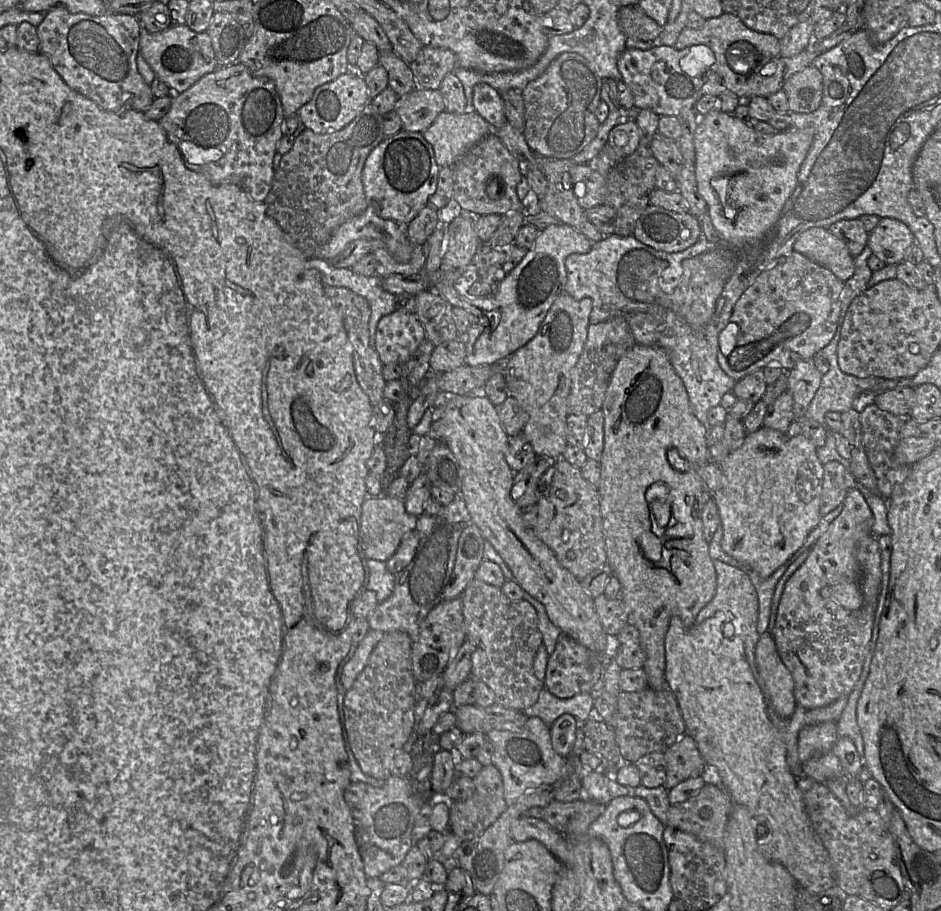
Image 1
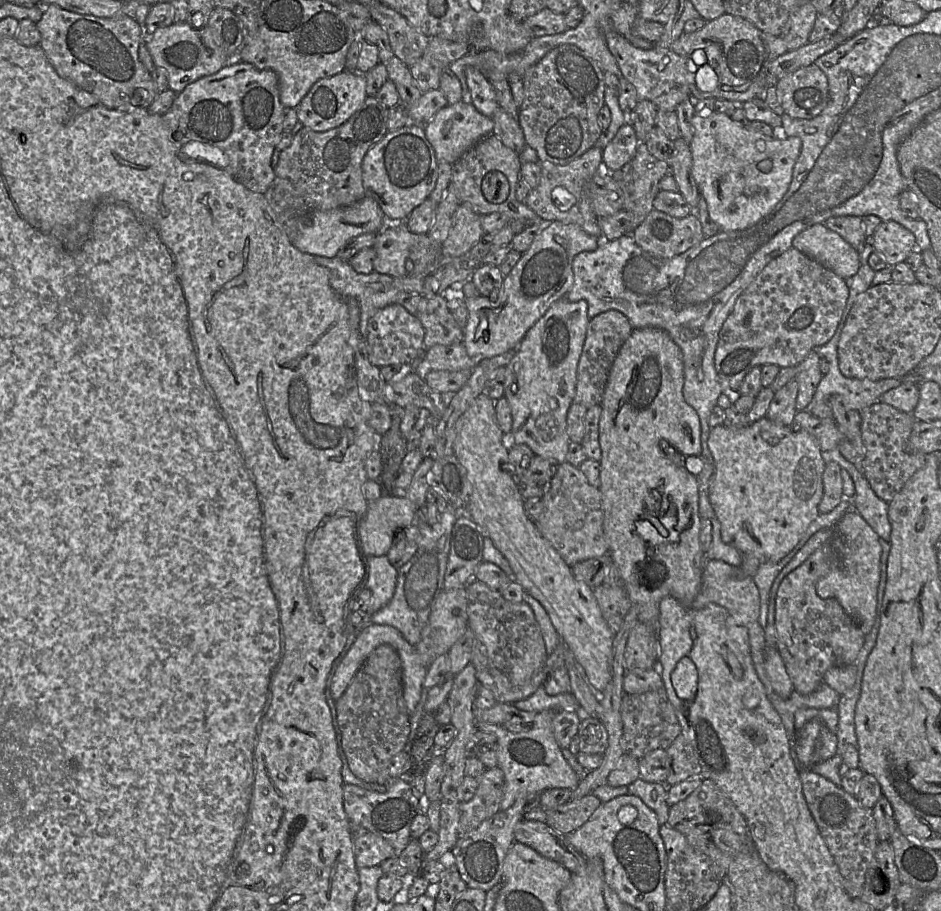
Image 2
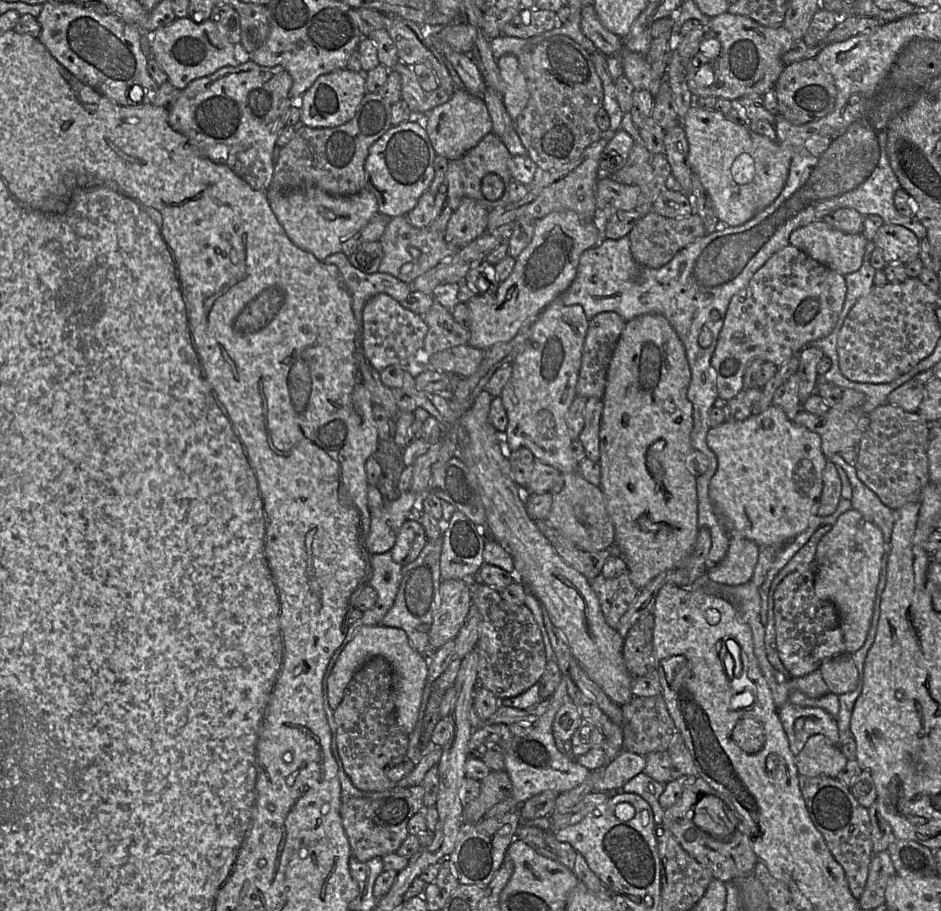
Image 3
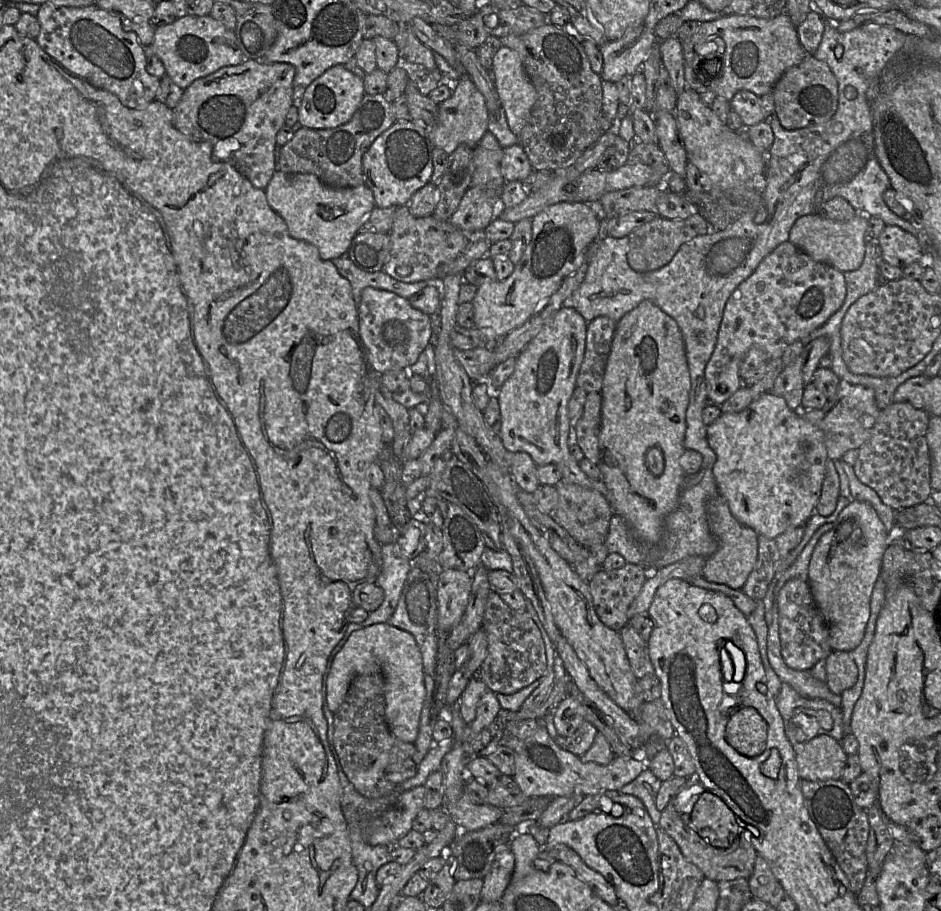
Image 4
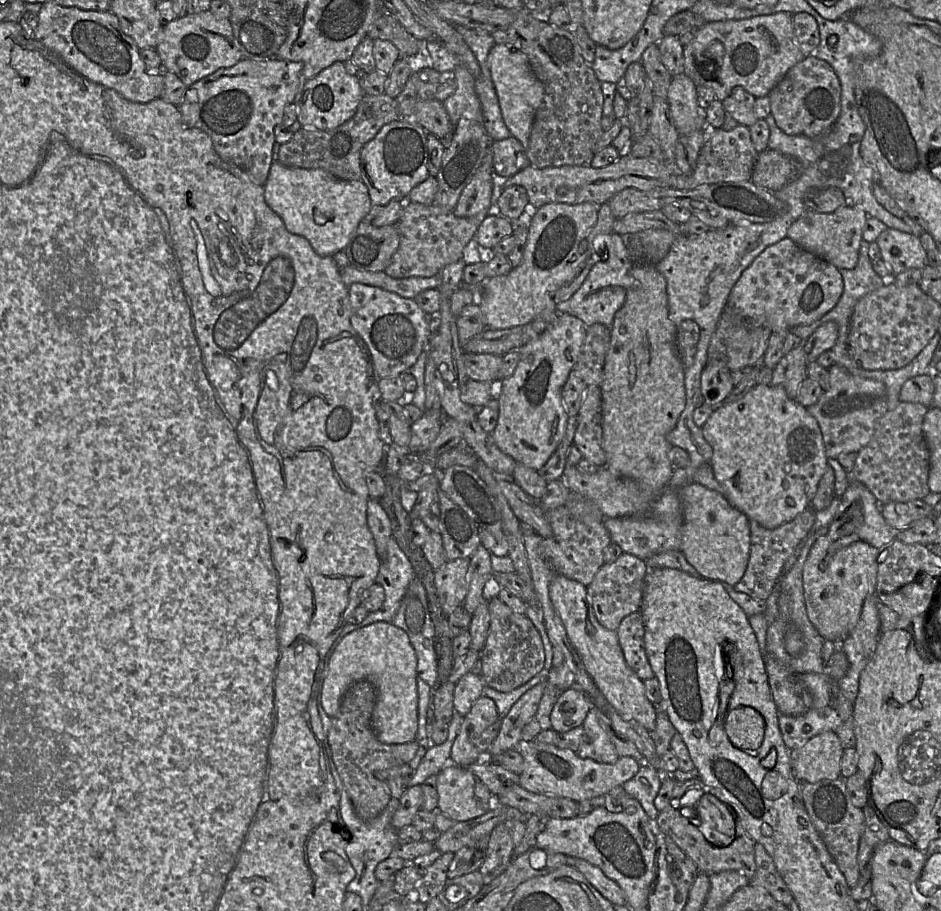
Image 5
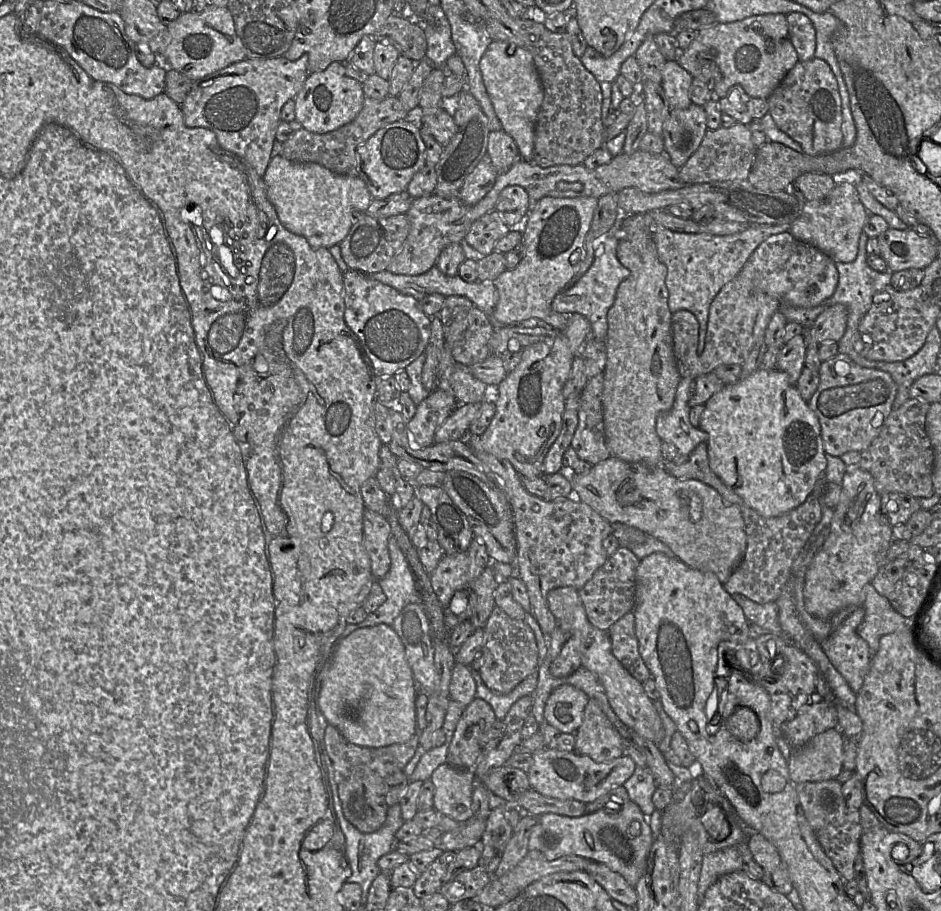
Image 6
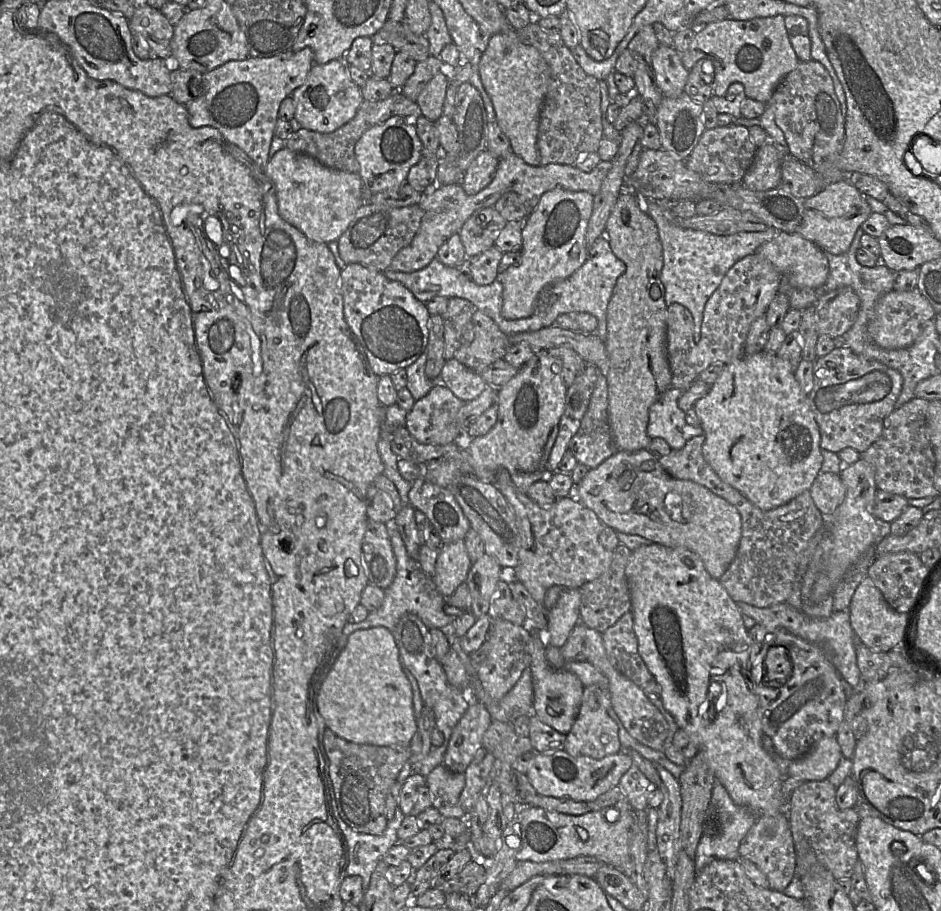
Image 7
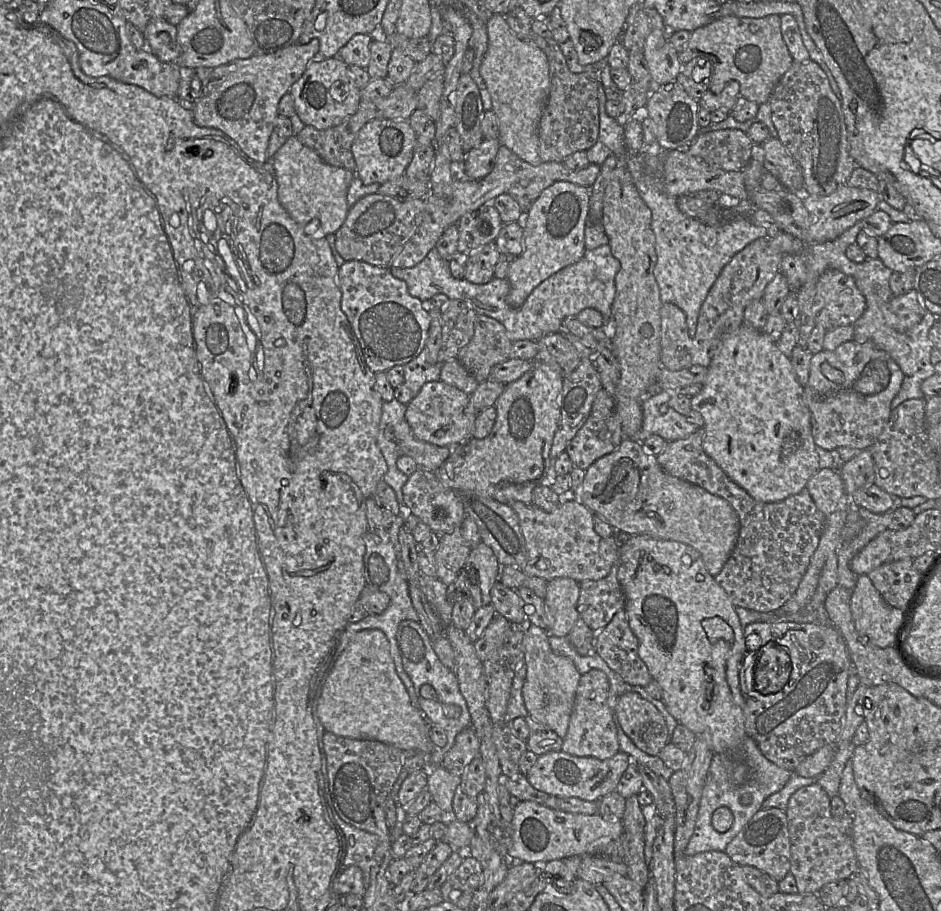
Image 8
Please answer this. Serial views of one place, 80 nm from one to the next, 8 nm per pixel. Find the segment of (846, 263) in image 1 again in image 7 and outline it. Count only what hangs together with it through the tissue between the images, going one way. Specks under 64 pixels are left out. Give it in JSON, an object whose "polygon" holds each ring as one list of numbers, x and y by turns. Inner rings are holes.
{"polygon":[[839,181,825,186,816,195,804,199,803,221,796,233,817,245,825,253,846,253,856,231,872,213,866,197,849,181]]}

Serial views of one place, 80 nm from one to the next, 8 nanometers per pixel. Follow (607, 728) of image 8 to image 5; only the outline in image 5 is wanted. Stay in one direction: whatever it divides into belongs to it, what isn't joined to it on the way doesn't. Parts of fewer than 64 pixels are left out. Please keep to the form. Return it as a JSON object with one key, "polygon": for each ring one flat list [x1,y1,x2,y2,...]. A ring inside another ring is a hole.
{"polygon":[[596,707,590,709,582,727,584,729,583,742,576,752,580,758,606,764,614,764,620,758,615,745,601,725]]}

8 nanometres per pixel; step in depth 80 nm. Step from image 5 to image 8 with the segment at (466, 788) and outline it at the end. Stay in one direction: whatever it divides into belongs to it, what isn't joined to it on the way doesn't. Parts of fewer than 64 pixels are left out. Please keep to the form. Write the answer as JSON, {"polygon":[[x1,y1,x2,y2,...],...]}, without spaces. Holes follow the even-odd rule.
{"polygon":[[443,767,428,768,427,790,432,801,446,815,453,815,453,797,460,782,461,777,452,775]]}

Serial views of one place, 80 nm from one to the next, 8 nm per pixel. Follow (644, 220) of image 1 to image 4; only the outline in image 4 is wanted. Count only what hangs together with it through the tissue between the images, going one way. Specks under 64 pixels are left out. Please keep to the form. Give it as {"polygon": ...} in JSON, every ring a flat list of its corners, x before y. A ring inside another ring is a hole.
{"polygon":[[695,212,686,219,656,217,633,230,628,237,627,260,636,272,652,272,668,264,680,246,699,236,709,233,711,227,705,218]]}

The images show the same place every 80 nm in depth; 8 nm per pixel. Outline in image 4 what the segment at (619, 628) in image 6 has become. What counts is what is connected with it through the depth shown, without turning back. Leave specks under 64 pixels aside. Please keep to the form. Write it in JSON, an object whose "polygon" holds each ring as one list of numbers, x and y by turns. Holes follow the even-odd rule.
{"polygon":[[645,613,630,618,619,631,629,664,637,679,654,673,648,651,652,627,652,619]]}

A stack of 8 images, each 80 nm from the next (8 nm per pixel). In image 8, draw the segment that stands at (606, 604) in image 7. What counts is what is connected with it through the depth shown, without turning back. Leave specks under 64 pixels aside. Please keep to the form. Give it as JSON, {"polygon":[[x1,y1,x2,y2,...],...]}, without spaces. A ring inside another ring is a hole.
{"polygon":[[619,558,606,577,580,582,577,610,596,633,604,629,618,611,625,609,626,598,618,580,618,569]]}

